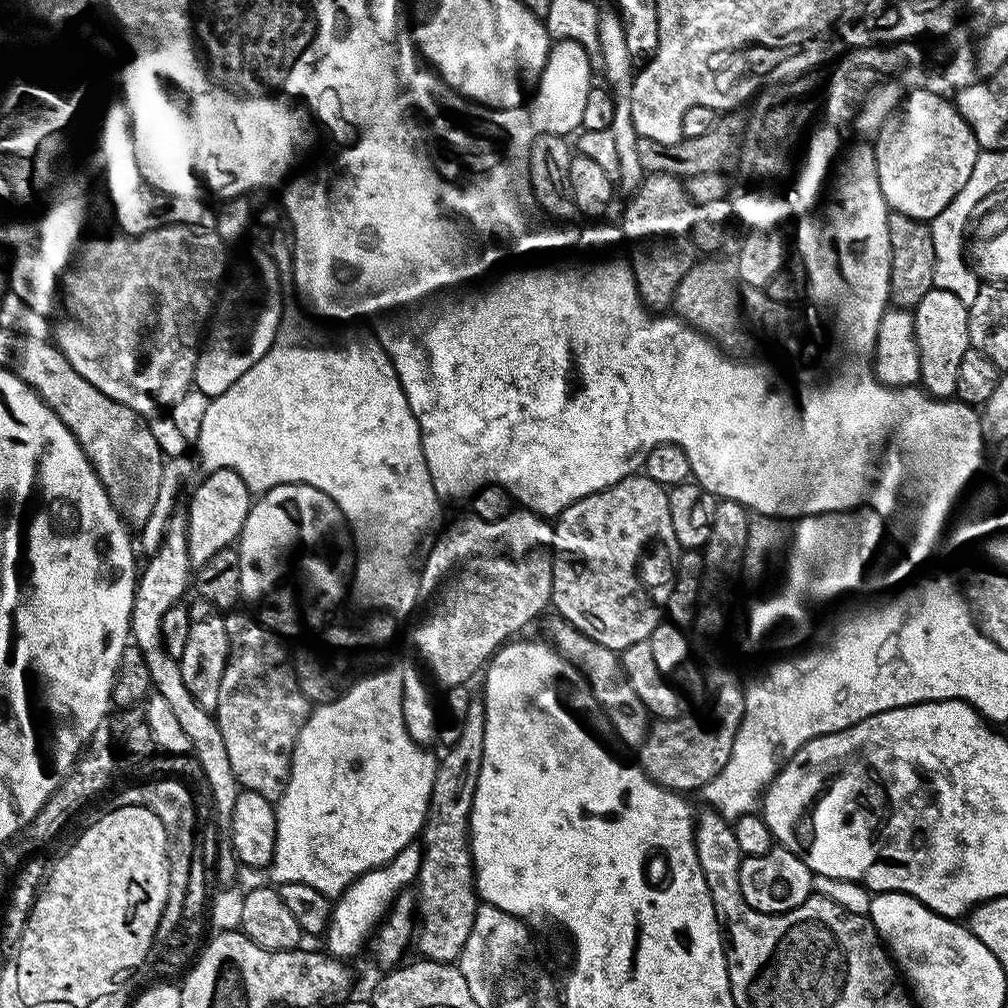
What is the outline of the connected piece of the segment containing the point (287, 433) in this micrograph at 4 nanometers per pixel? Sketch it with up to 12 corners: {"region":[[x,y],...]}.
{"region":[[371,331],[274,342],[211,397],[205,473],[322,490],[350,596],[417,607],[440,495]]}

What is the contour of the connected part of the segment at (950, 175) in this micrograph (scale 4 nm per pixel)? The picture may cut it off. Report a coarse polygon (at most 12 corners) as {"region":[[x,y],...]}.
{"region":[[921,86],[880,127],[889,209],[930,222],[982,149],[955,103]]}

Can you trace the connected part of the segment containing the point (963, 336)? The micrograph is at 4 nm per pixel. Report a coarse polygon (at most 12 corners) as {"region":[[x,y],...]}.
{"region":[[932,287],[912,312],[920,384],[952,398],[968,305]]}

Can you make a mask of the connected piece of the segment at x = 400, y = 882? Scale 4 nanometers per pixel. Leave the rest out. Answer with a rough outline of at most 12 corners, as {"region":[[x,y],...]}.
{"region":[[412,841],[335,899],[324,935],[337,959],[356,955],[396,897],[419,879]]}

